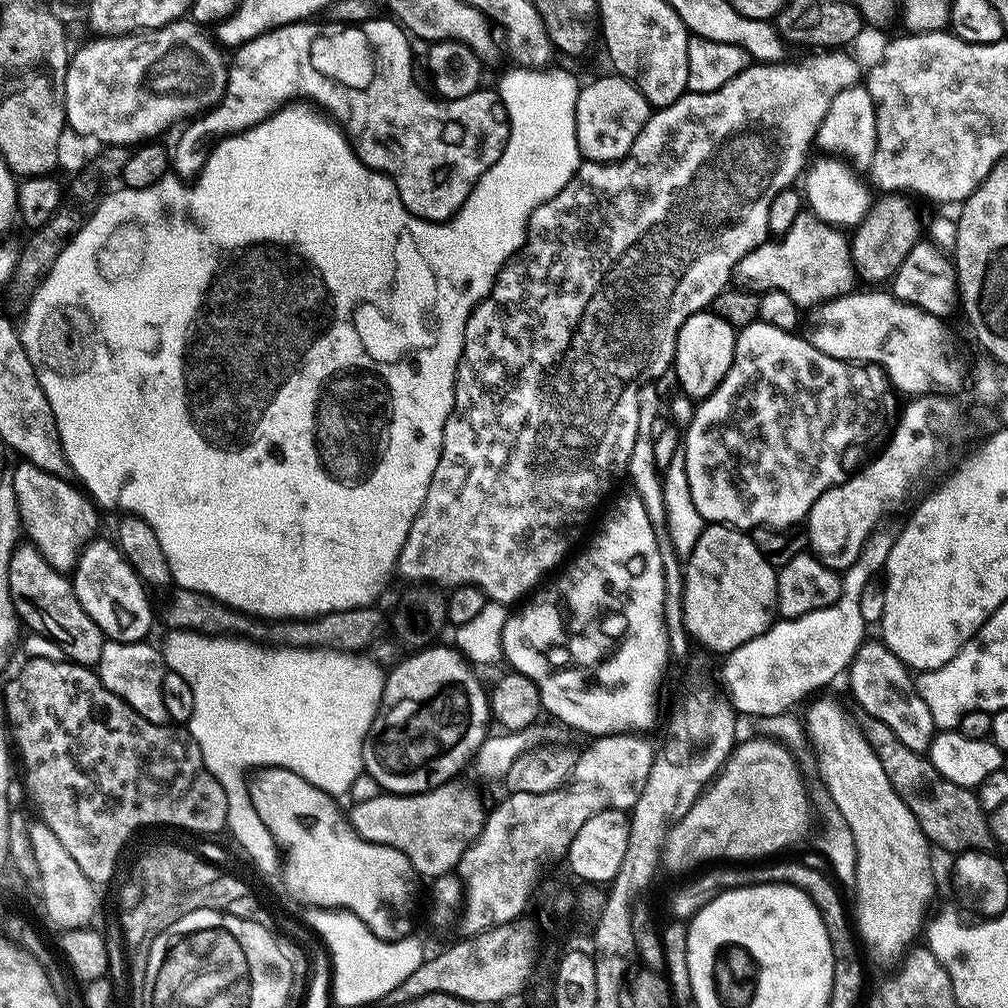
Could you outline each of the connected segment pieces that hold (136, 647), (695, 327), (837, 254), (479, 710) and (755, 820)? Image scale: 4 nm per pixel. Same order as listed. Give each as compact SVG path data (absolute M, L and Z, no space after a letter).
M105 639L102 646L102 658L98 665L98 675L101 682L122 702L126 702L146 722L155 724L169 723L166 714L166 702L162 698L162 678L166 671L164 658L159 647L156 648L149 642L122 642L121 640Z
M711 310L695 312L682 326L676 335L676 359L674 373L680 383L679 391L683 395L699 402L717 388L734 362L734 346L737 329Z
M817 220L814 224L793 224L783 238L779 239L780 248L765 248L763 244L757 246L764 256L756 256L756 260L768 260L772 256L772 264L768 264L768 272L764 272L764 280L772 280L772 284L780 284L782 294L790 294L794 302L801 310L807 310L817 304L823 304L825 300L834 300L837 296L847 293L853 287L854 269L850 257L850 244L843 231L827 224L820 228L823 223Z
M429 646L413 651L411 654L405 655L387 673L384 681L384 693L380 699L380 709L376 712L374 722L368 731L368 737L364 739L364 772L372 775L380 784L381 789L388 794L399 794L402 796L414 796L418 792L430 792L433 788L441 788L444 784L455 781L460 771L464 767L473 763L476 751L480 749L480 743L485 736L489 735L490 728L490 696L480 685L480 680L475 676L473 665L469 664L455 647L452 648L436 648L440 646Z
M741 739L719 776L701 792L700 797L686 810L681 820L672 825L664 839L662 864L666 869L677 868L684 872L687 868L696 868L707 860L736 860L752 862L757 858L772 858L783 848L796 844L808 832L812 824L812 800L808 797L808 784L796 765L790 749L779 739L744 740Z

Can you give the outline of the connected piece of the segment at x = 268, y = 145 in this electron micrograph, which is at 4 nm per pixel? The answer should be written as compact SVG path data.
M509 67L509 72L500 80L498 99L508 111L508 141L494 166L482 174L482 178L474 186L466 205L468 212L468 228L448 228L447 223L423 220L410 214L394 186L394 182L383 172L375 172L367 168L356 156L356 151L343 131L327 115L321 114L311 103L288 102L276 109L271 115L265 117L260 124L253 125L244 131L223 137L217 148L213 147L204 162L204 168L195 177L196 185L191 188L179 175L169 174L163 176L154 186L146 190L117 187L117 192L109 191L97 204L92 217L78 230L78 234L58 254L58 262L49 270L48 275L36 285L36 291L28 297L24 312L24 321L18 324L22 346L29 355L30 362L38 366L42 390L49 399L50 407L54 412L58 434L61 435L61 444L65 456L72 467L75 479L82 485L83 491L92 497L101 509L117 508L129 517L144 520L158 534L158 542L162 545L162 554L166 554L166 562L170 562L173 581L180 588L189 588L207 596L213 596L223 604L238 608L241 612L261 618L307 618L319 616L321 612L331 612L342 608L367 608L372 599L384 588L388 575L396 572L396 559L400 556L402 546L406 542L409 523L422 510L426 502L426 490L430 490L430 478L434 474L434 466L438 466L438 458L442 450L444 427L452 413L456 401L456 371L460 355L464 349L464 331L470 314L482 303L496 284L498 274L504 265L519 252L528 235L528 223L532 211L542 202L554 198L566 182L580 169L582 157L578 150L578 138L574 126L574 110L576 99L581 85L568 72L553 67L551 70L536 68Z

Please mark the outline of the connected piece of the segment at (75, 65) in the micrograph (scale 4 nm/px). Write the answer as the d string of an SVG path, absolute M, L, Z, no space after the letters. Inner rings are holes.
M181 18L161 28L124 36L92 38L96 40L90 41L85 48L77 52L75 49L66 70L64 118L67 127L80 136L93 136L100 146L139 146L155 141L171 124L196 118L215 106L223 98L228 84L228 66L219 45L203 32L191 19Z

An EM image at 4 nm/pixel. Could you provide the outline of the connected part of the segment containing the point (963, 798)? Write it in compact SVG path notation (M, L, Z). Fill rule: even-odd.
M869 719L867 723L868 741L886 770L886 778L890 778L890 786L894 786L898 798L906 802L910 814L914 814L914 818L920 823L920 829L933 845L944 847L955 854L992 852L997 847L989 813L982 810L973 789L958 786L950 782L950 778L942 778L942 774L934 770L927 755L910 750L910 746L904 745L898 734L890 730L890 726L873 719Z

